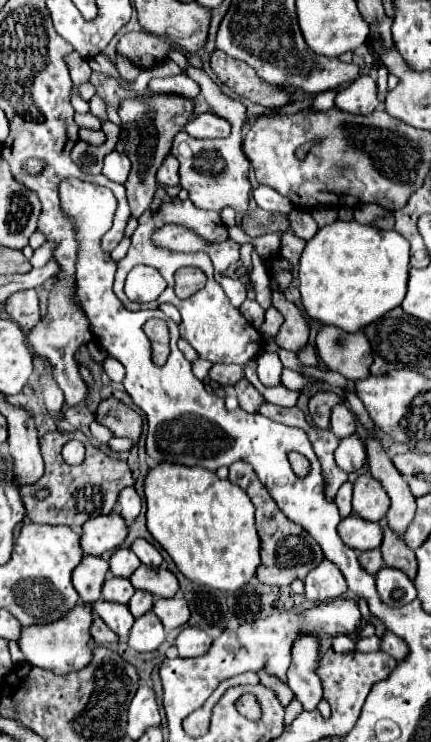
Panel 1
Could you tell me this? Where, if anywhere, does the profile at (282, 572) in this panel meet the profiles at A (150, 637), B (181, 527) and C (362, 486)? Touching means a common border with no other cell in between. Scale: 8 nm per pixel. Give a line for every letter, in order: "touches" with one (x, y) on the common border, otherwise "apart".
A: apart
B: touches (254, 518)
C: apart

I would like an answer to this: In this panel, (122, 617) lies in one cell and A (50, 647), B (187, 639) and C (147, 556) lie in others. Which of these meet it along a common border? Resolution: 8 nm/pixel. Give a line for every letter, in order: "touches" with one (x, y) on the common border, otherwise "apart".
A: touches (91, 610)
B: apart
C: apart

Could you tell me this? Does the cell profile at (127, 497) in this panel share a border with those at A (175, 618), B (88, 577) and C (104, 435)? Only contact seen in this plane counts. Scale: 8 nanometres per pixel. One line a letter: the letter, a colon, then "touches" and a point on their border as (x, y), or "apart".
A: apart
B: apart
C: apart

